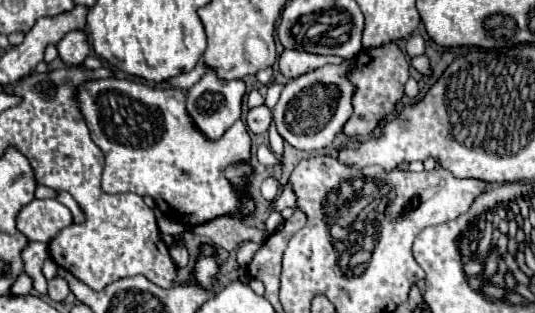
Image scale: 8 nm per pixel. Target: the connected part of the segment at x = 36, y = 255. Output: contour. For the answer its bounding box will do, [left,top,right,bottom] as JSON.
[21,242,49,296]

